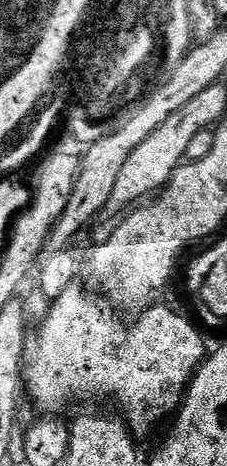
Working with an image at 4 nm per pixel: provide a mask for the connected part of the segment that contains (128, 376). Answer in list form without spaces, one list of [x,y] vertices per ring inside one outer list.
[[[77,283],[73,287],[69,287],[69,291],[62,293],[56,301],[50,302],[51,310],[47,313],[47,318],[39,325],[39,334],[34,334],[33,344],[29,349],[29,356],[25,361],[25,393],[31,396],[31,401],[40,409],[40,414],[43,415],[62,415],[70,405],[79,405],[82,401],[103,401],[108,397],[111,401],[116,401],[119,404],[118,412],[121,414],[124,421],[127,423],[128,429],[132,434],[140,435],[139,433],[147,433],[150,429],[155,429],[163,420],[174,418],[179,412],[179,407],[183,403],[183,398],[187,396],[187,389],[191,386],[191,381],[195,377],[199,366],[203,364],[208,356],[209,349],[203,346],[203,337],[195,330],[195,325],[191,321],[186,321],[179,313],[174,313],[171,309],[166,309],[162,303],[156,303],[149,309],[142,310],[134,318],[135,321],[131,326],[127,326],[122,321],[124,318],[102,296],[96,295],[94,292],[88,291],[82,284]]]

